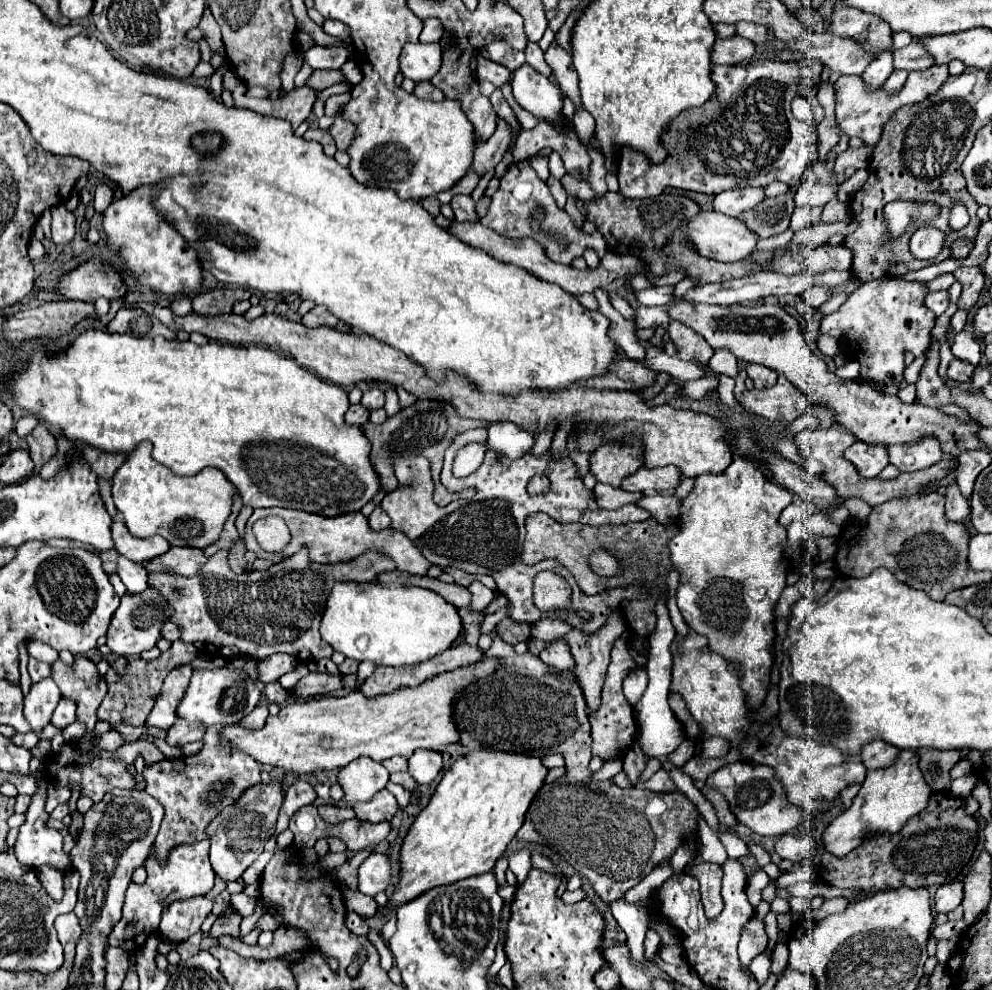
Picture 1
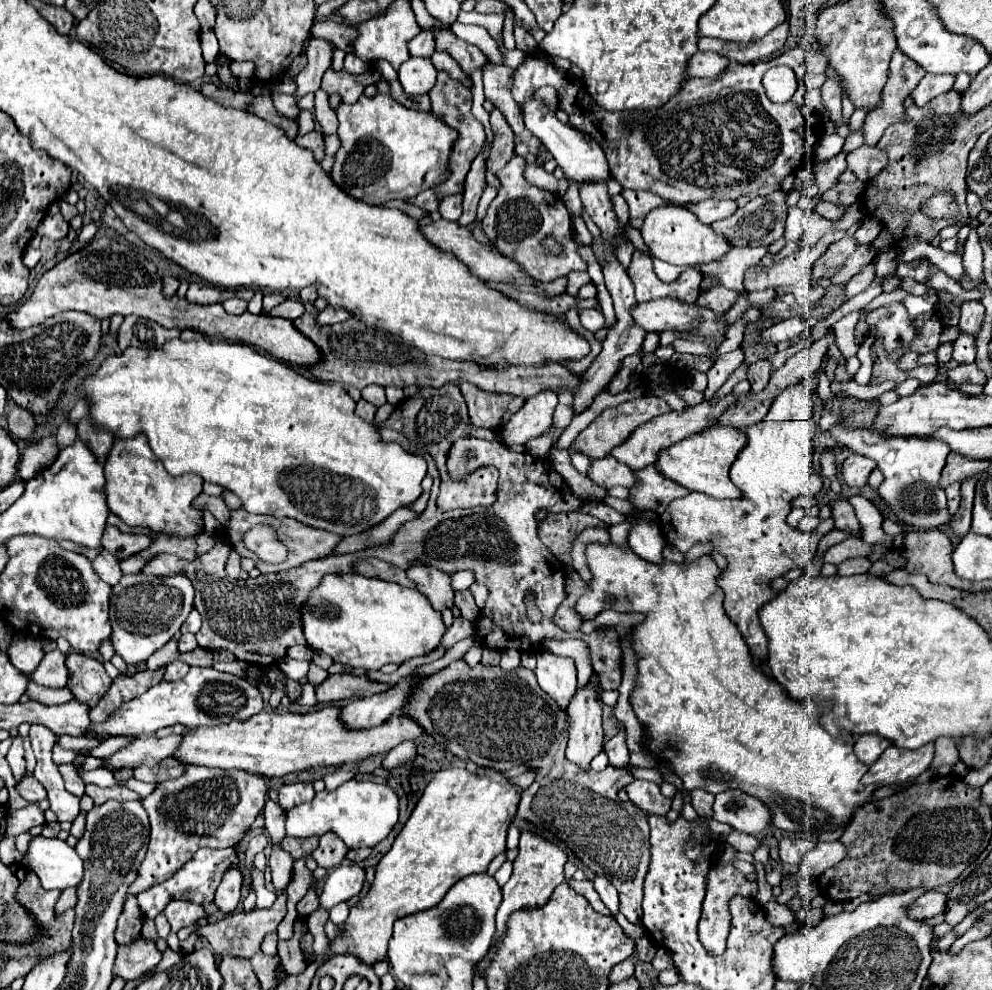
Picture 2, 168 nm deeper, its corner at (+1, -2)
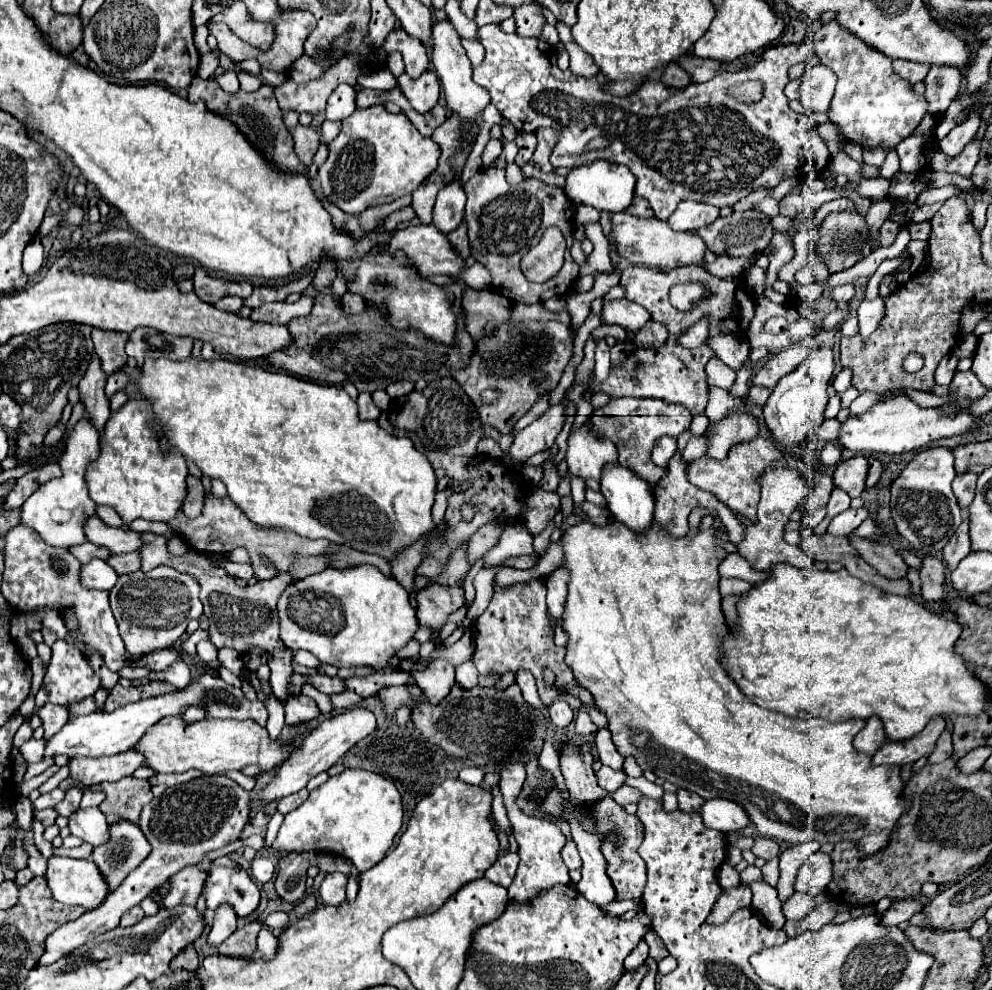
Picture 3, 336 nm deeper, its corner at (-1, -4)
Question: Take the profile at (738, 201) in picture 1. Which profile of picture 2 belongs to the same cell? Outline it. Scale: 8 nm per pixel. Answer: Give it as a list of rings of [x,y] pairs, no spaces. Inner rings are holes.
[[[710,199],[710,201],[698,201],[690,207],[692,213],[698,215],[702,223],[714,223],[720,219],[730,217],[738,209],[738,203],[732,199]]]

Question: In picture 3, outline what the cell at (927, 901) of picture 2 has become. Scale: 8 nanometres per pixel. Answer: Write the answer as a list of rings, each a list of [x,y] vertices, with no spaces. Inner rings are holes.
[[[914,899],[894,901],[892,907],[880,915],[880,923],[886,925],[886,927],[900,925],[900,923],[908,921],[908,919],[910,919],[914,913],[918,913],[918,911],[922,911],[922,903],[920,903],[920,901],[914,901]]]

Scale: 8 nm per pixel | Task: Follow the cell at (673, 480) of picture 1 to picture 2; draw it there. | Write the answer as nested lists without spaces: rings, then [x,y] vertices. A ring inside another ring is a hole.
[[[610,455],[606,459],[592,461],[592,469],[590,469],[588,477],[604,489],[612,489],[612,487],[632,489],[632,487],[638,485],[638,477],[636,477],[634,469],[630,469],[628,465],[616,461]]]

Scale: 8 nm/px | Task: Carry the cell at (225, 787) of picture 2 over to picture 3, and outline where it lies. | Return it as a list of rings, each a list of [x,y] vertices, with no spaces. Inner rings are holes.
[[[208,775],[176,787],[168,787],[160,797],[152,799],[152,803],[144,807],[138,823],[152,845],[150,855],[144,859],[144,863],[140,863],[138,869],[128,875],[128,879],[120,883],[120,887],[116,887],[116,891],[108,895],[100,909],[86,911],[76,921],[70,921],[56,929],[46,939],[46,951],[40,963],[52,963],[52,959],[60,959],[60,955],[82,947],[84,943],[88,943],[88,939],[112,931],[118,925],[122,913],[148,897],[154,887],[164,885],[168,881],[168,875],[174,875],[176,871],[188,867],[188,863],[200,863],[204,853],[236,841],[250,821],[250,801],[252,799],[248,791],[222,775]]]

